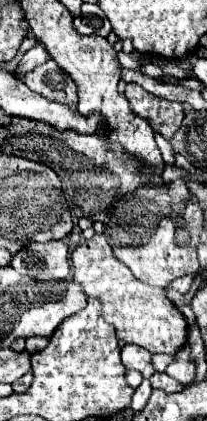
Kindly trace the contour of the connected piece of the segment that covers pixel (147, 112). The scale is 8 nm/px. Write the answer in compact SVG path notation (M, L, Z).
M134 83L126 85L126 99L130 103L130 109L138 117L146 119L150 127L156 129L164 139L172 139L182 125L184 105L180 101L160 99Z

